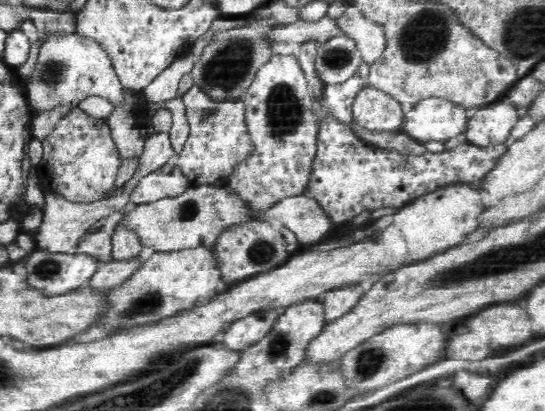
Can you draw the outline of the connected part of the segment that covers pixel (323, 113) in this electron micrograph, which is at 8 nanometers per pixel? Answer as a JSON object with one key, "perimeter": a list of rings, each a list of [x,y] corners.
{"perimeter":[[[357,74],[342,85],[324,87],[322,93],[314,98],[311,107],[317,129],[322,129],[328,121],[350,127],[353,120],[353,101],[365,85],[368,82]]]}

